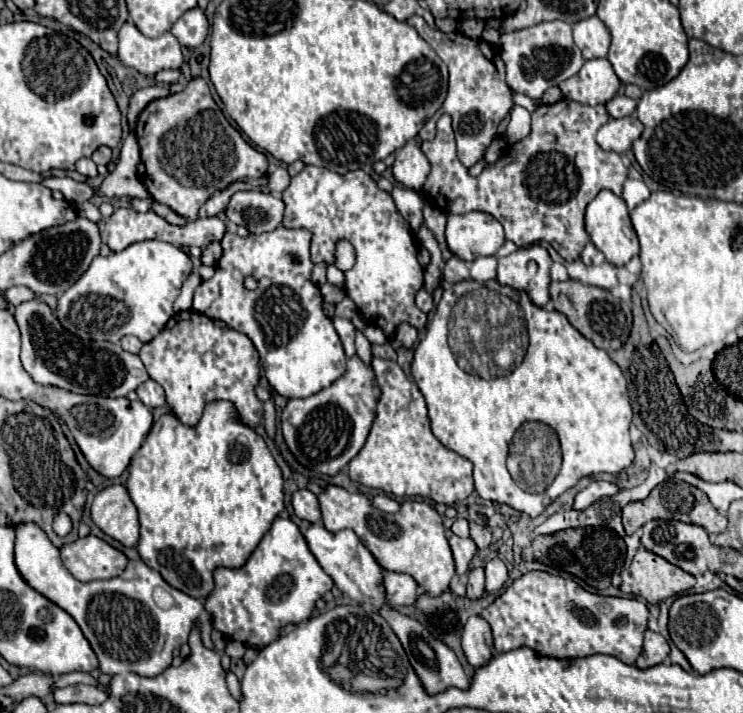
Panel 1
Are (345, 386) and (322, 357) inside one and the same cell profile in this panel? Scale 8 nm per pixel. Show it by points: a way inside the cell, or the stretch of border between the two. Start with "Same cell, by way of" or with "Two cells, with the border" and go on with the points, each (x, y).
Two cells, with the border (288, 400), (310, 397), (310, 395), (315, 395), (322, 391), (322, 389), (330, 387), (336, 379), (342, 377), (346, 372), (347, 358)

